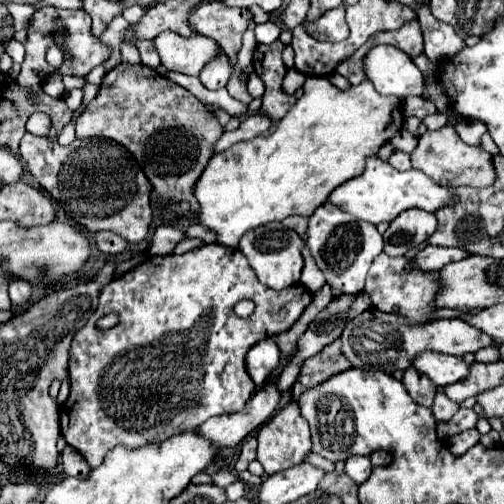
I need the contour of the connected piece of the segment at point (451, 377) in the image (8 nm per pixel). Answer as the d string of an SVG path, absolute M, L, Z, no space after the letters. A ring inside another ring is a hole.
M425 351L415 359L413 367L423 371L437 387L447 387L451 383L459 383L469 377L469 365L453 355L439 355L433 351Z

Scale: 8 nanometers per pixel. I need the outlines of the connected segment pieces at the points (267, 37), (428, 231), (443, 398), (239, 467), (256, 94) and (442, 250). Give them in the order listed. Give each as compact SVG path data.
M267 21L255 27L255 41L261 45L267 45L267 43L273 43L279 37L279 33L281 33L279 25L275 25L273 21Z
M405 211L385 231L383 251L387 255L405 255L423 241L427 241L435 233L435 227L435 215L427 215L427 211Z
M437 393L435 397L435 403L433 403L433 415L435 415L435 421L439 423L447 423L457 411L459 411L459 405L453 403L451 399L447 399L447 395L443 393Z
M249 435L245 441L243 441L243 447L241 447L241 455L235 463L235 471L241 473L249 467L249 463L255 459L255 451L257 451L257 439L253 435Z
M255 72L249 77L249 80L247 82L247 90L253 99L261 98L263 96L265 86Z
M427 245L423 251L417 253L415 263L423 269L423 271L439 271L441 267L453 263L453 261L461 261L469 257L467 251L459 249L459 247L435 247L435 245Z

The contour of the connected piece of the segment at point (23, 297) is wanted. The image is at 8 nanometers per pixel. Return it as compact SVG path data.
M11 281L9 283L9 297L13 305L25 305L31 297L31 285L23 281Z

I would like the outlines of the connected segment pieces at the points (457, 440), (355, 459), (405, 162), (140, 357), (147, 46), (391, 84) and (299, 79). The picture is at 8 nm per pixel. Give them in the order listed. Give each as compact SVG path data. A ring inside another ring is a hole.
M469 429L469 431L463 431L463 433L457 433L449 439L449 451L453 455L463 455L465 451L469 451L475 443L479 443L479 431L477 429Z
M351 455L345 463L345 473L355 481L355 483L363 483L367 481L367 477L371 475L371 459L369 457L361 457L361 455Z
M395 151L395 153L389 157L389 165L391 165L391 167L395 167L397 171L407 171L407 169L411 169L411 163L409 163L409 153Z
M211 243L211 245L203 245L197 247L193 251L187 251L183 255L151 255L145 261L141 261L137 267L133 267L131 271L123 273L121 277L113 279L111 283L107 283L103 287L103 291L99 293L99 307L97 311L89 317L89 321L85 323L85 327L81 327L75 337L73 337L73 345L71 345L71 361L69 361L69 383L71 383L71 395L69 399L61 405L61 433L67 441L67 445L71 445L75 451L79 451L85 461L89 463L91 469L99 467L99 463L103 463L103 457L107 451L111 451L115 445L123 443L131 449L135 447L143 447L147 443L159 443L165 441L177 433L183 433L187 429L197 429L199 425L203 425L209 417L215 415L223 415L223 413L231 413L231 411L239 411L245 407L247 399L253 395L253 391L257 389L255 383L249 379L249 373L245 369L245 355L247 351L267 339L267 337L275 337L283 331L287 331L305 311L305 307L311 303L311 295L303 285L291 285L283 291L271 291L269 287L263 287L255 275L251 275L251 267L247 267L247 259L243 259L243 253L239 249L231 249L219 243ZM241 299L249 299L255 303L255 311L249 317L239 317L235 315L233 307L235 303L239 303ZM107 313L117 313L119 315L119 323L107 331L97 329L97 319L101 319Z
M138 39L136 40L136 47L144 65L152 69L156 69L159 66L160 58L152 41Z
M377 45L369 51L365 73L381 95L405 99L409 95L421 95L425 89L425 77L411 57L391 45Z
M289 69L287 75L285 75L285 81L283 81L283 91L287 95L293 95L297 89L301 89L305 83L305 75L295 71L295 69Z

